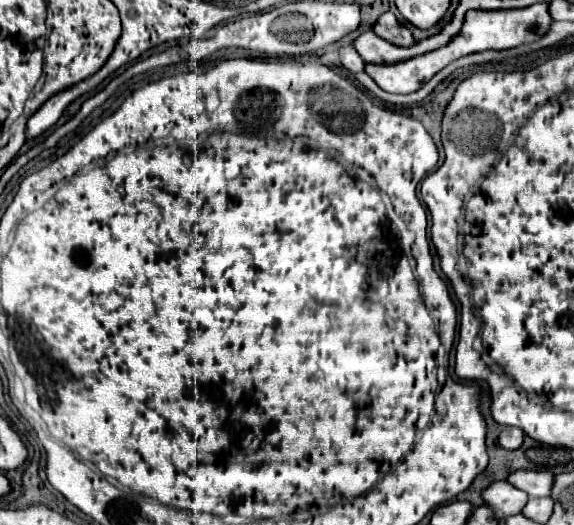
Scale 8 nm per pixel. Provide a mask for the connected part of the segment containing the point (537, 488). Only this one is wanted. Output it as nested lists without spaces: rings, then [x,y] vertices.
[[[514,471],[508,481],[520,487],[530,497],[550,497],[554,485],[554,473],[548,471]]]

